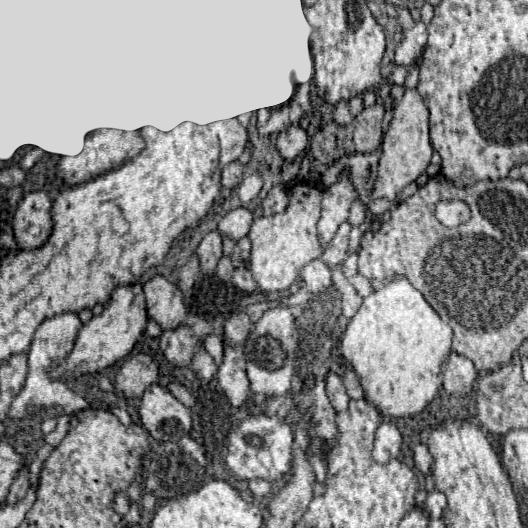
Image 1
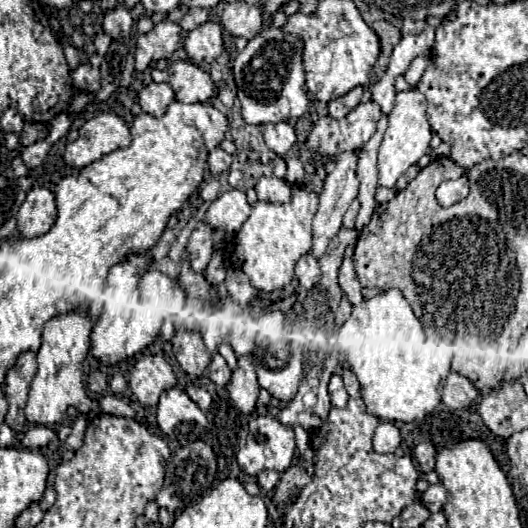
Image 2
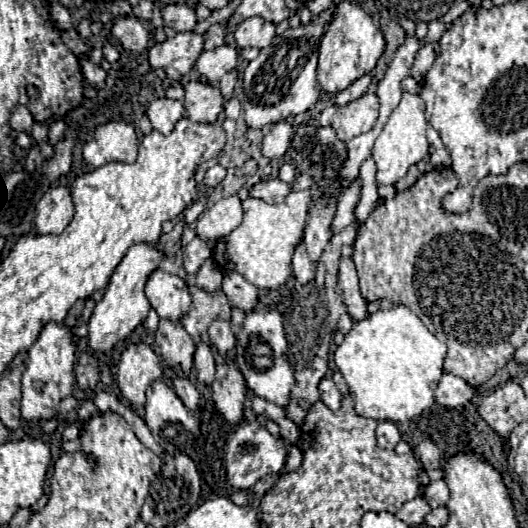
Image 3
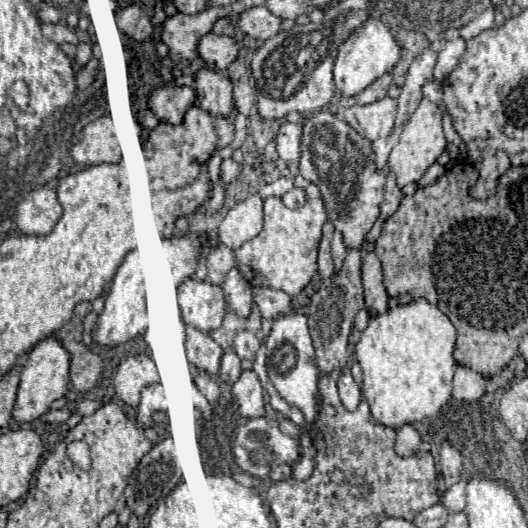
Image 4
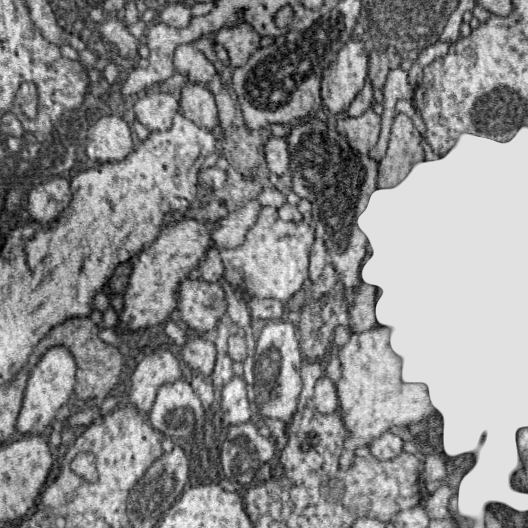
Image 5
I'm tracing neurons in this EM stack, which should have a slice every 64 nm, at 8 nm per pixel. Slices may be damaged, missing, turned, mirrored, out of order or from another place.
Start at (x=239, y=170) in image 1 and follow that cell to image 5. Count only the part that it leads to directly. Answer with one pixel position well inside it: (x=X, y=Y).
(x=214, y=177)

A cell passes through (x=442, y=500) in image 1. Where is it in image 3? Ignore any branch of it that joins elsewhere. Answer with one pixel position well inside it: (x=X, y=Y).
(x=437, y=493)

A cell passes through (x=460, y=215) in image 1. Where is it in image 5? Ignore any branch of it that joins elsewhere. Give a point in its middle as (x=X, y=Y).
(x=484, y=107)

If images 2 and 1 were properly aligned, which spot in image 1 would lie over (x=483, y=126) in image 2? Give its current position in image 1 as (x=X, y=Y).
(x=478, y=142)

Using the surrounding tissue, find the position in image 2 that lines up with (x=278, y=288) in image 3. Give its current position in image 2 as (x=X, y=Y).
(x=283, y=289)

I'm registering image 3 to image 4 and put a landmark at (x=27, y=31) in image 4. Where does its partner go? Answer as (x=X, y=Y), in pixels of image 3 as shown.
(x=38, y=33)

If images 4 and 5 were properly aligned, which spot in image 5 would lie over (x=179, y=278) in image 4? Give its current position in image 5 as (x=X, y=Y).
(x=172, y=275)

